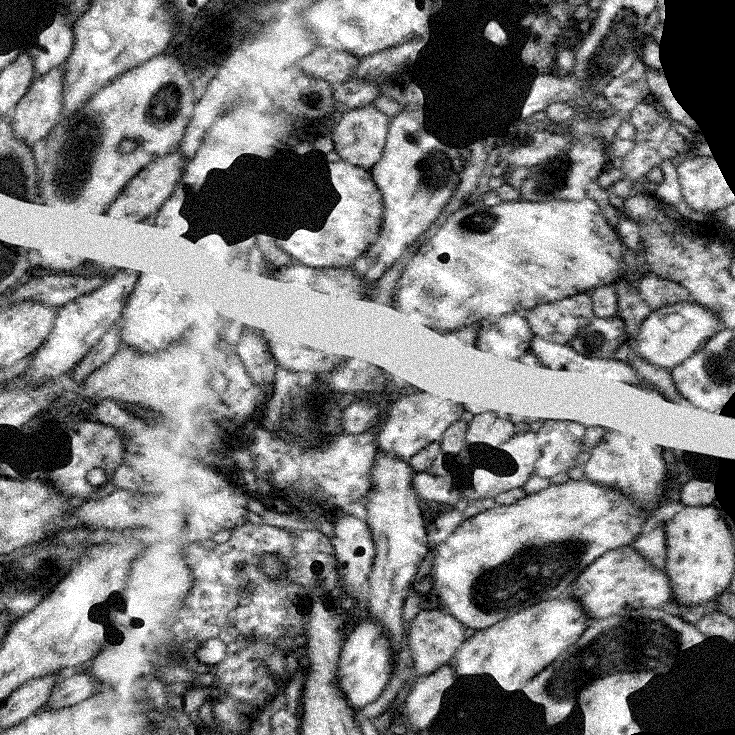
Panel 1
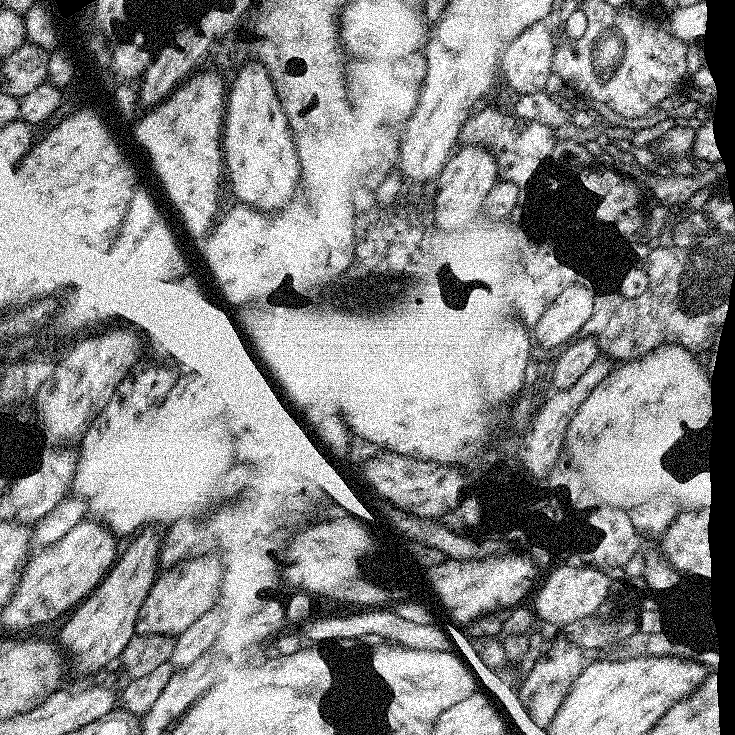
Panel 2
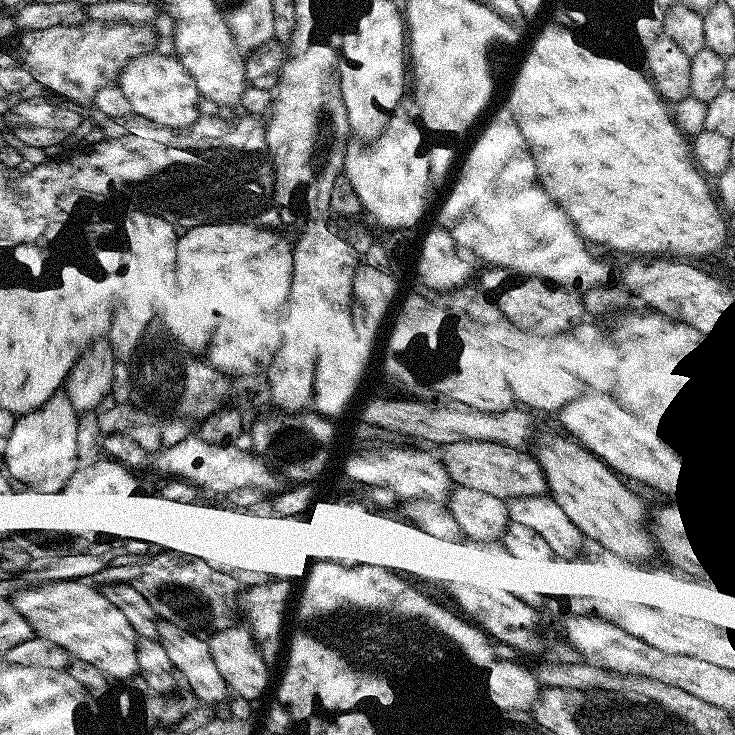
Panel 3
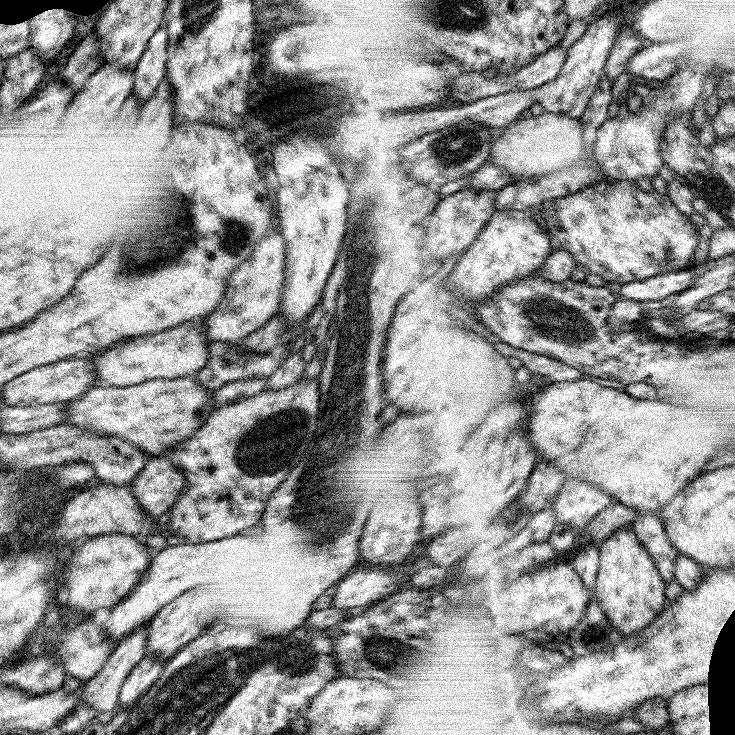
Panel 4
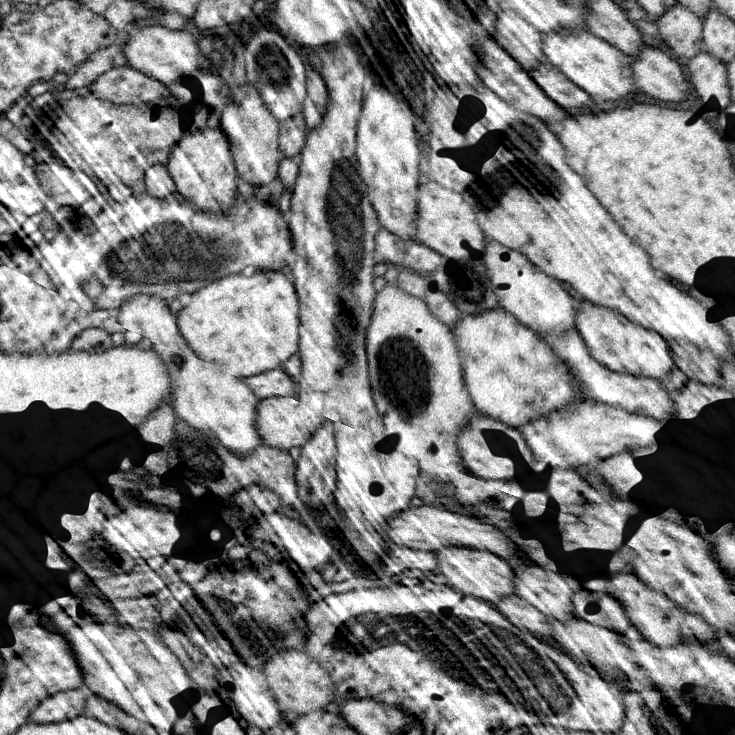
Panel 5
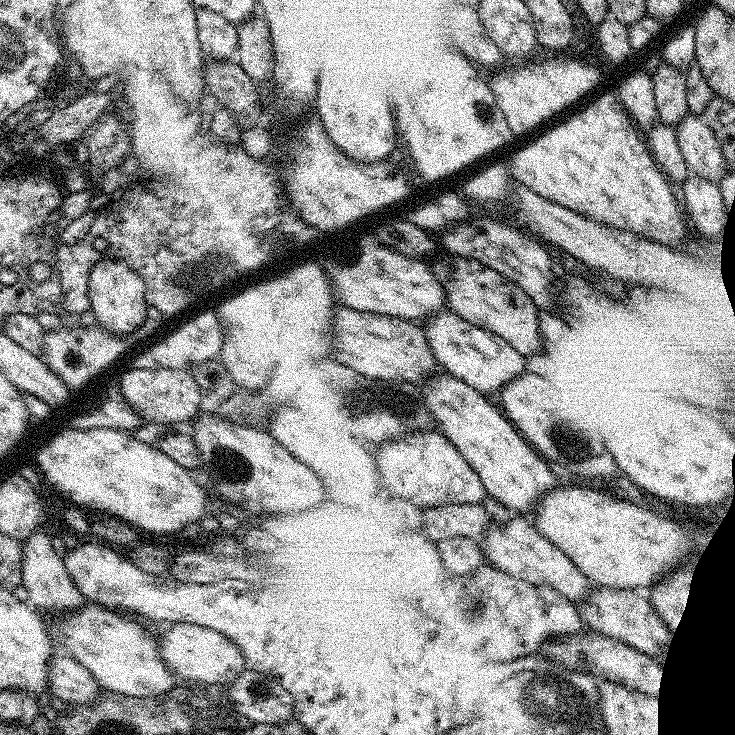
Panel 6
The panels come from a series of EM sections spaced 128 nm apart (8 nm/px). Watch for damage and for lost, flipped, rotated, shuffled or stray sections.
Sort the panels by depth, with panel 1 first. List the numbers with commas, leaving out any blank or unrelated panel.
1, 4, 5, 3, 2, 6

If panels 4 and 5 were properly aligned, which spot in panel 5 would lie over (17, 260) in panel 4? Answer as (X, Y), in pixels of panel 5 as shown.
(679, 214)

